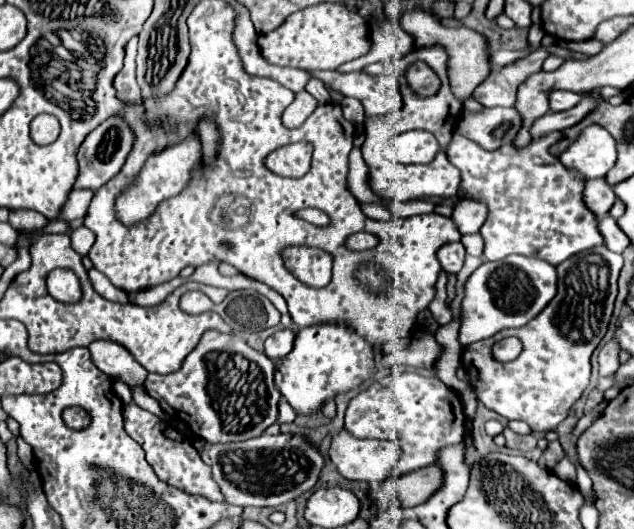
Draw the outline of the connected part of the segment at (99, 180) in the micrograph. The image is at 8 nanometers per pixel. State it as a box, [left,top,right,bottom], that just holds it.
[74,116,134,190]

